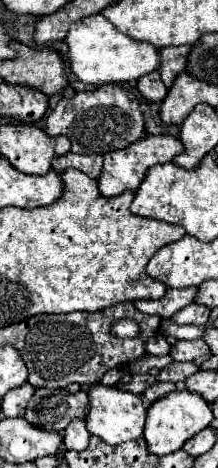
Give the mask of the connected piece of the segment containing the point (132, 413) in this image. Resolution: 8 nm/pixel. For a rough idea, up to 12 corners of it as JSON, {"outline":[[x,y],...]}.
{"outline":[[98,383],[84,421],[110,445],[142,437],[140,395]]}

